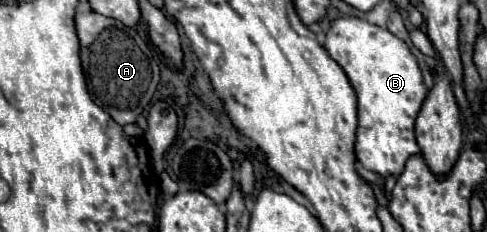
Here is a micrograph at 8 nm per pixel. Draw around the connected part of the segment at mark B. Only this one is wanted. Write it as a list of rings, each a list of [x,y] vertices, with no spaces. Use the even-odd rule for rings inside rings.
[[[341,16],[331,22],[325,36],[325,50],[345,70],[353,90],[357,92],[357,160],[367,170],[381,176],[399,176],[407,158],[419,152],[413,126],[427,96],[415,56],[409,46],[387,28],[375,26],[357,16]]]

